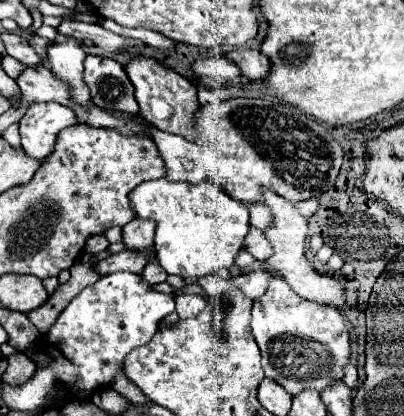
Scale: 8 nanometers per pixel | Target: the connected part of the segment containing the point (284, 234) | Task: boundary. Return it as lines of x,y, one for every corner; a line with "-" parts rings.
263,187
263,197
265,197
263,203
271,209
271,215
273,215
273,223
265,231
265,237
269,239
269,243
273,247
273,255
269,259
265,259
263,263
271,269
271,273
275,273
283,281
287,281
289,287
297,291
297,295
301,295
305,299
311,299
311,301
325,303
325,305
343,307
345,305
343,283
339,283
331,275
317,273
311,267
311,263
305,259
305,239
307,239
307,221
305,221
305,217
301,217
295,211
295,207
293,207
291,201
279,197
277,193
269,191
267,187

